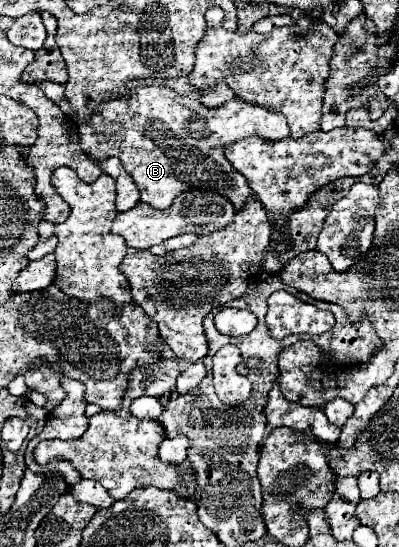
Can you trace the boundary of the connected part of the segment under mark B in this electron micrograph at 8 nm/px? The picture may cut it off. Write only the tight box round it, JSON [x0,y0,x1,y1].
[78,84,290,210]

